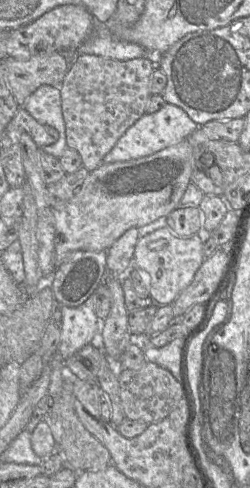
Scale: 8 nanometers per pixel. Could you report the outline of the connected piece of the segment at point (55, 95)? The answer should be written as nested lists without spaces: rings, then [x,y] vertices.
[[[40,86],[26,99],[22,108],[38,122],[52,126],[58,131],[58,140],[51,145],[44,146],[41,150],[59,158],[67,148],[60,87]]]

